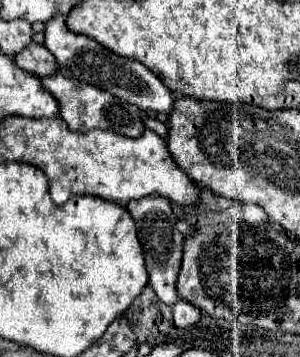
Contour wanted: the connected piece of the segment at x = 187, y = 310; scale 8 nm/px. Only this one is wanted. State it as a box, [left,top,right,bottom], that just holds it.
[172,300,201,328]

